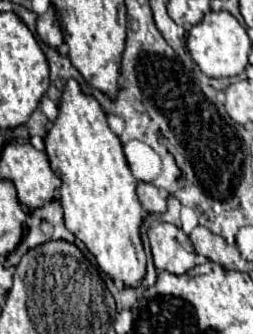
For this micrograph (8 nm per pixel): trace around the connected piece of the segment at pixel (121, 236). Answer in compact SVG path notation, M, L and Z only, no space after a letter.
M69 80L59 104L59 116L51 124L45 136L45 152L49 156L51 170L61 178L61 206L63 218L69 232L75 234L77 240L85 244L85 248L95 256L99 270L113 278L121 280L125 286L141 286L145 278L145 252L141 242L141 222L143 210L137 202L135 186L137 180L129 174L129 166L125 166L125 154L121 150L121 140L111 132L107 124L107 116L97 104L93 96L81 92L81 86L75 80Z

